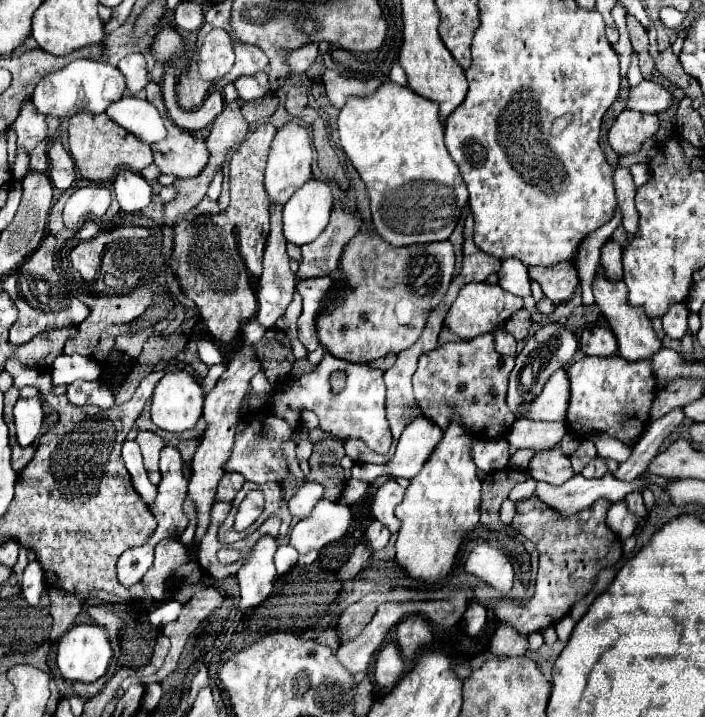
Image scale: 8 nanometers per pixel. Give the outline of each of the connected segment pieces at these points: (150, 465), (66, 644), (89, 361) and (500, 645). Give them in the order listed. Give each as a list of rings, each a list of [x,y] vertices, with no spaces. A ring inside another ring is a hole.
[[[139,432],[137,434],[137,444],[141,446],[145,468],[149,472],[149,480],[153,484],[157,484],[159,478],[161,478],[159,476],[159,452],[165,446],[165,440],[155,432]]]
[[[73,626],[61,640],[57,668],[65,680],[95,682],[111,662],[113,650],[101,626]]]
[[[65,356],[55,360],[51,368],[53,384],[71,384],[75,380],[97,380],[101,376],[101,366],[95,358],[83,356]]]
[[[499,624],[491,638],[491,652],[499,656],[523,656],[527,652],[527,636],[513,630],[513,626]]]

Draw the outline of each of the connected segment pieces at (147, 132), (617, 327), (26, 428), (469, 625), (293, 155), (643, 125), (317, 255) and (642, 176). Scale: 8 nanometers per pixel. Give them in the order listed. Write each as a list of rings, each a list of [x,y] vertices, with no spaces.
[[[121,98],[107,108],[107,114],[145,144],[159,142],[167,136],[163,118],[159,116],[157,108],[147,100]]]
[[[599,266],[595,272],[595,280],[593,280],[593,294],[595,294],[595,304],[601,308],[603,316],[607,318],[613,334],[617,336],[617,344],[619,344],[619,354],[627,360],[643,360],[643,358],[651,358],[655,352],[661,350],[661,342],[651,326],[651,320],[647,318],[643,308],[637,306],[629,306],[627,302],[627,286],[625,282],[613,282],[605,278],[603,268]]]
[[[39,396],[19,398],[13,408],[13,418],[15,418],[15,428],[17,428],[17,442],[21,444],[21,448],[31,446],[45,418],[41,398]]]
[[[471,603],[467,607],[463,619],[466,623],[465,633],[470,637],[477,637],[488,622],[487,611],[483,606]]]
[[[285,124],[283,128],[279,128],[273,140],[267,170],[265,170],[265,192],[271,206],[285,206],[287,200],[307,180],[311,180],[311,166],[313,166],[313,148],[311,148],[311,138],[307,130],[297,124]]]
[[[625,110],[617,116],[609,130],[609,144],[617,154],[633,154],[647,138],[659,130],[657,114]]]
[[[333,208],[327,228],[307,246],[301,246],[303,262],[295,274],[296,282],[303,278],[325,276],[337,268],[343,246],[359,232],[361,216],[349,214],[343,208]]]
[[[635,164],[631,166],[631,174],[633,174],[633,180],[635,180],[635,186],[641,188],[643,184],[647,184],[647,180],[651,178],[651,170],[647,164]]]

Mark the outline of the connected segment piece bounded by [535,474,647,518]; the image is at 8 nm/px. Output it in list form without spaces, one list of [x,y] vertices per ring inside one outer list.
[[[611,474],[603,478],[587,480],[583,476],[571,476],[563,486],[551,486],[545,482],[537,482],[535,494],[545,502],[551,510],[559,512],[563,518],[569,518],[585,508],[589,508],[595,500],[607,498],[611,502],[623,500],[633,490],[645,490],[647,480],[637,478],[633,482],[621,482]]]

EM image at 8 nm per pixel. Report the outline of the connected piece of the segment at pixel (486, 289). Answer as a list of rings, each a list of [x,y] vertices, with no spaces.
[[[487,282],[465,284],[445,318],[445,326],[453,330],[457,336],[461,336],[463,340],[469,340],[479,334],[493,332],[497,326],[505,324],[517,310],[521,310],[521,306],[523,306],[523,300],[505,292],[499,284],[487,284]]]

